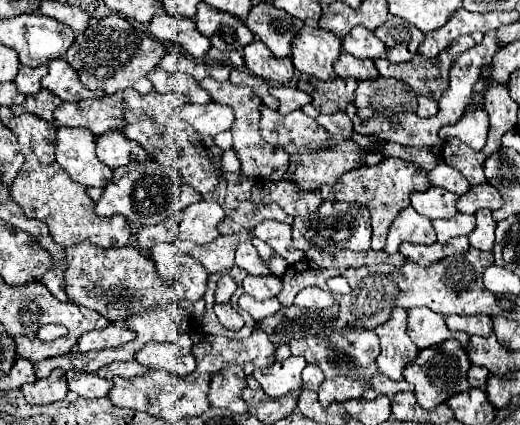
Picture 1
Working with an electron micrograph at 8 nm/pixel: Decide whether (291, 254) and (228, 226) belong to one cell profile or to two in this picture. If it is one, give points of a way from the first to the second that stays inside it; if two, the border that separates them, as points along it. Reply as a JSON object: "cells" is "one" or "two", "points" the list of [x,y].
{"cells":"two","points":[[253,229],[256,225],[259,225],[261,222],[267,221],[268,219],[273,219],[279,222],[291,222]]}

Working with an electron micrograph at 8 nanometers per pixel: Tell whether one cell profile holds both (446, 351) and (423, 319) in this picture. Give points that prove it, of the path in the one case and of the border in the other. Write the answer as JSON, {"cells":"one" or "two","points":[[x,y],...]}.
{"cells":"two","points":[[420,349],[430,348],[431,346],[436,346],[438,343],[450,339],[459,340],[459,342],[461,342],[461,344],[464,347],[466,347]]}

